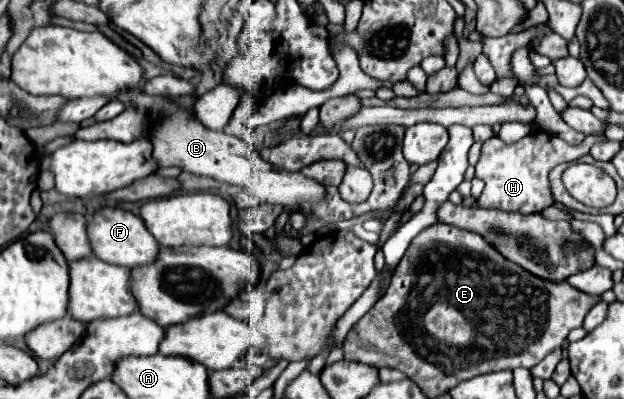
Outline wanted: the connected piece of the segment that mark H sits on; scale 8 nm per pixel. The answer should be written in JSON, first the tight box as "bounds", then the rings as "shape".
{"bounds":[476,131,604,213],"shape":[[[532,131],[516,143],[504,143],[500,137],[484,141],[480,161],[476,165],[476,177],[486,183],[482,195],[478,197],[478,207],[518,211],[518,213],[540,213],[554,205],[552,191],[548,189],[548,173],[560,163],[576,161],[582,153],[588,153],[592,143],[604,141],[604,137],[586,137],[578,147],[568,145],[558,135],[546,131]]]}

